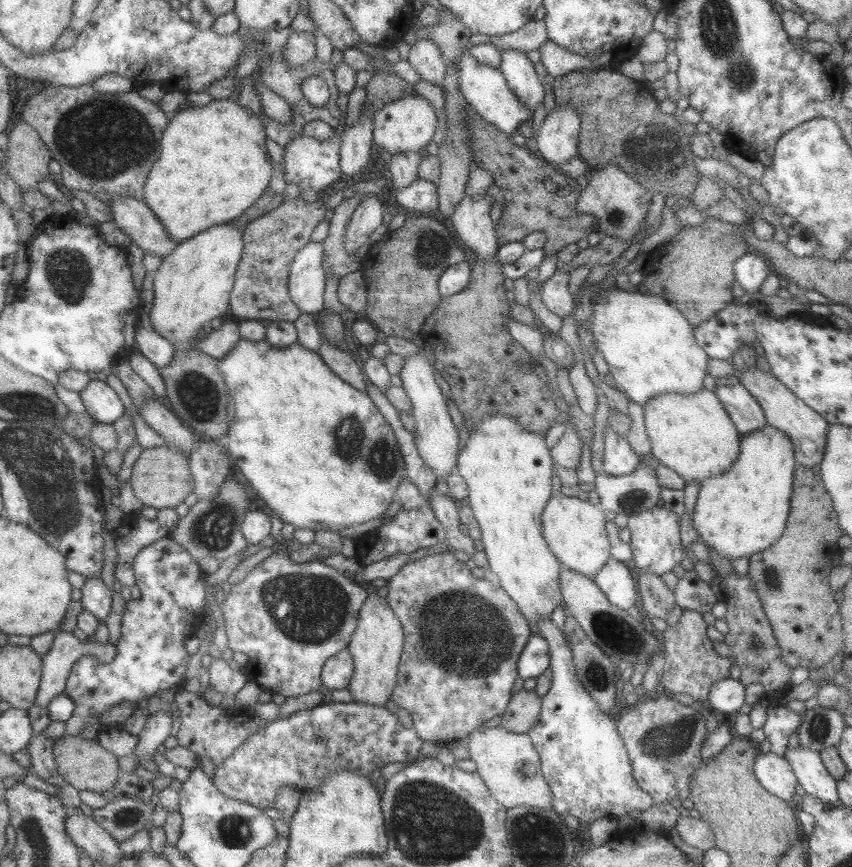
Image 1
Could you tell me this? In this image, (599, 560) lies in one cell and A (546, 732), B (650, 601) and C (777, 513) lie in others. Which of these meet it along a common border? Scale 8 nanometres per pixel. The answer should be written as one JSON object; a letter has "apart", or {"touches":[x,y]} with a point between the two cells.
{"A":"apart","B":"apart","C":"apart"}

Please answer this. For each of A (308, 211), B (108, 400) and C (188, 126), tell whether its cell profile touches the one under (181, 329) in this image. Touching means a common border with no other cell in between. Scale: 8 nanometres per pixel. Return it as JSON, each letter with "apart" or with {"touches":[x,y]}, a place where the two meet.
{"A":{"touches":[235,267]},"B":"apart","C":{"touches":[201,230]}}

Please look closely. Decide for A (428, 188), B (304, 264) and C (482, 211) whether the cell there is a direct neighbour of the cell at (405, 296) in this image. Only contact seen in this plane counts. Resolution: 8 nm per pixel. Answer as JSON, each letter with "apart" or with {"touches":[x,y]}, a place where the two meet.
{"A":{"touches":[428,213]},"B":"apart","C":{"touches":[455,235]}}

